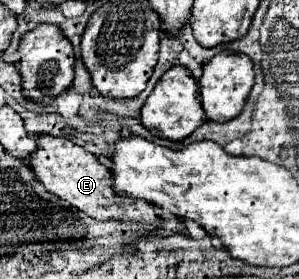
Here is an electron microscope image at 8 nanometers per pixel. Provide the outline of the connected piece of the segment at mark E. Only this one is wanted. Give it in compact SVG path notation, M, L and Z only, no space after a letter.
M39 139L37 151L29 157L31 169L35 171L37 179L45 185L47 191L55 193L59 199L71 203L75 209L83 211L85 215L99 219L99 221L139 221L149 223L153 227L161 227L161 217L155 213L155 207L149 201L133 199L133 197L119 197L113 191L113 179L109 169L89 151L75 145L73 141L61 139Z

